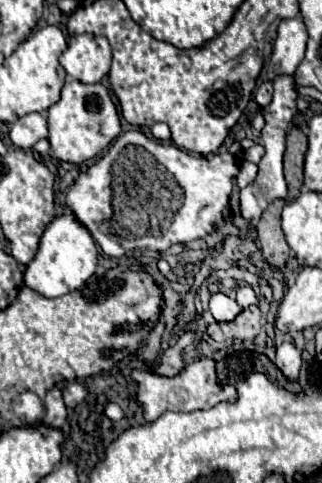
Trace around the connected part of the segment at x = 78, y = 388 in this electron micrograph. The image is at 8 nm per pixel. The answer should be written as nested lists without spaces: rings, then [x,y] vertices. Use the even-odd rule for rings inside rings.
[[[69,383],[63,387],[63,399],[67,403],[67,407],[75,407],[77,403],[81,403],[88,394],[88,391],[85,391],[84,384],[79,383]]]

